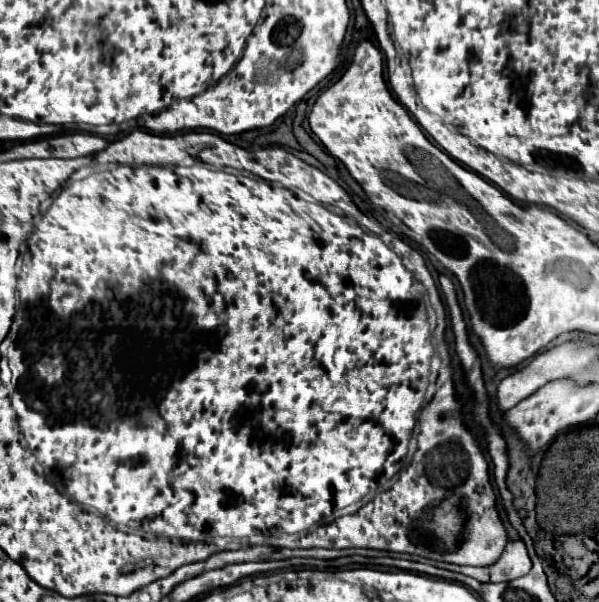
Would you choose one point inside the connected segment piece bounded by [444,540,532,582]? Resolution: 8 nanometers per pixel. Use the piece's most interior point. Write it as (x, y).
(516, 562)

